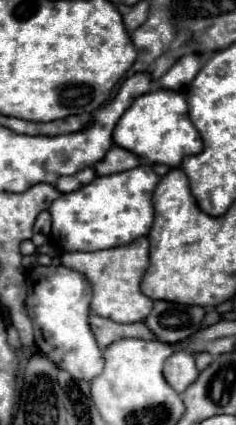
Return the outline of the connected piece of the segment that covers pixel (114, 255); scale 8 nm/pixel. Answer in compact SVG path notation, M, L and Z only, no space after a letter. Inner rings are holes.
M138 238L130 246L118 246L98 252L70 252L62 254L62 264L66 268L78 270L90 278L92 284L92 312L110 318L120 324L144 322L152 310L152 300L142 294L140 282L148 268L148 238Z

